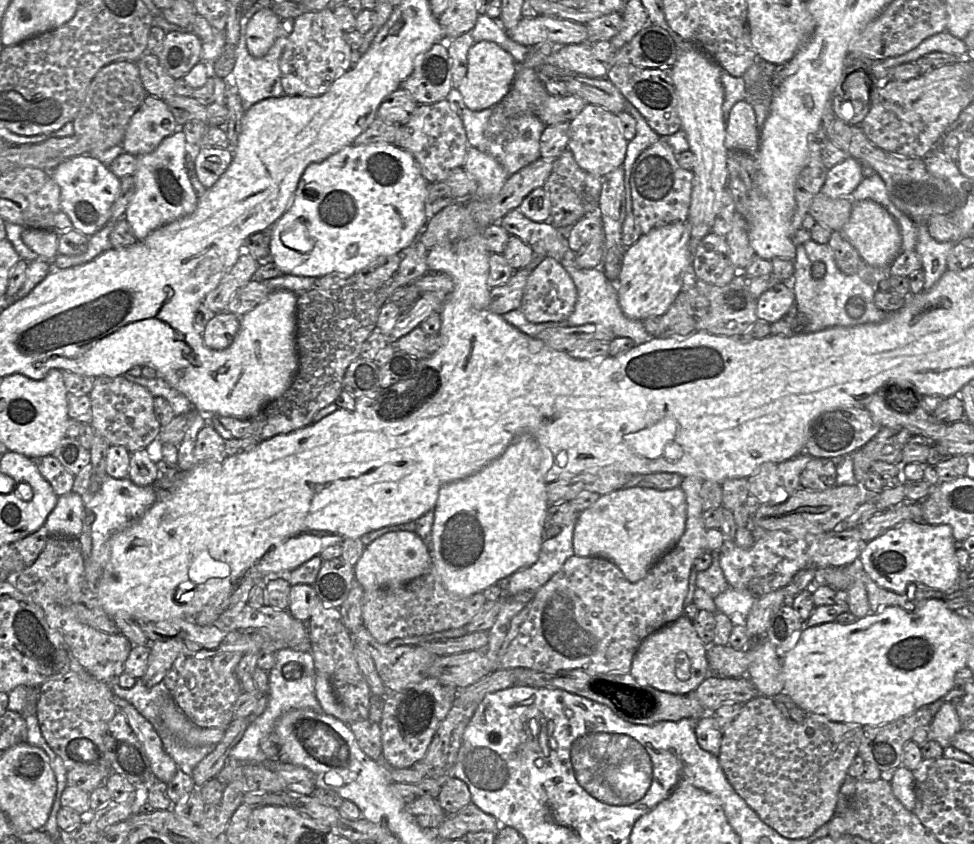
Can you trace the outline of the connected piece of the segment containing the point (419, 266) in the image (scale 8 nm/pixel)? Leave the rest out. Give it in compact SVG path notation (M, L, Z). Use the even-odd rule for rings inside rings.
M418 236L409 247L399 253L402 260L396 272L396 280L400 287L413 284L416 279L428 272L428 251Z

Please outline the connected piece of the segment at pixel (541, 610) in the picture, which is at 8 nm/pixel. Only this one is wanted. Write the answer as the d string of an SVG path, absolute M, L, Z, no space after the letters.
M696 476L684 477L680 485L680 488L683 490L685 494L687 504L687 518L686 518L685 531L681 536L681 538L679 539L678 543L675 545L675 547L671 549L669 552L667 552L664 556L662 556L660 560L657 561L650 568L647 575L643 579L637 582L629 582L624 577L621 570L610 560L598 556L580 557L573 554L564 562L562 568L557 573L555 573L543 586L541 586L538 590L536 590L536 592L533 595L532 603L526 618L519 626L516 636L510 642L509 646L507 647L505 653L503 654L498 663L493 663L492 661L490 661L485 653L486 648L482 647L477 650L436 657L427 670L427 676L437 678L442 683L453 686L456 689L461 689L470 686L471 684L483 678L484 676L498 669L525 668L537 672L546 672L546 673L555 673L561 670L573 670L573 669L579 669L589 674L629 673L632 664L632 659L640 643L650 634L659 630L663 626L666 626L676 621L679 617L683 615L685 607L684 600L688 592L689 576L693 568L693 563L698 556L700 556L705 551L708 551L706 540L707 529L705 528L703 522L704 510L702 508L702 498L700 496L700 490L703 482L704 480Z

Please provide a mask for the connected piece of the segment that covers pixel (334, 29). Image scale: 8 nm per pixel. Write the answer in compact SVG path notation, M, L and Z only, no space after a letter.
M330 7L319 11L308 11L292 22L292 31L280 59L281 84L287 96L316 97L325 94L330 86L351 69L352 49L344 39L344 31Z

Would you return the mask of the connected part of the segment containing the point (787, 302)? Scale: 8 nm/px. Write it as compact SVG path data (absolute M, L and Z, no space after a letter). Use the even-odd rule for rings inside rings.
M780 282L757 299L758 321L776 323L785 317L794 303L793 290Z

